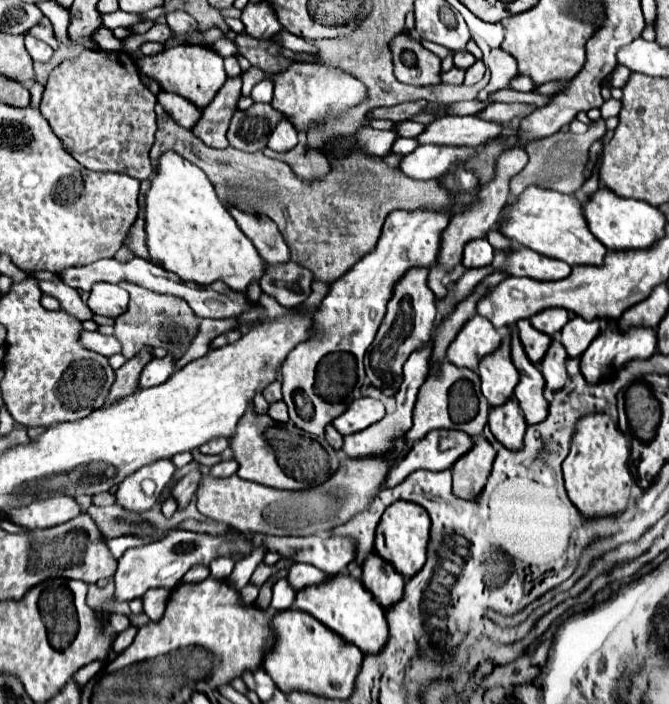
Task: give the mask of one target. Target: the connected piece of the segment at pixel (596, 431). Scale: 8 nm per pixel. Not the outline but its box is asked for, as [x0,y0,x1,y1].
[562,413,632,517]

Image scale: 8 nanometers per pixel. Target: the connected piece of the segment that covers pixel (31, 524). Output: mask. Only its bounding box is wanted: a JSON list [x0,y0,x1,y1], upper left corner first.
[8,495,84,529]

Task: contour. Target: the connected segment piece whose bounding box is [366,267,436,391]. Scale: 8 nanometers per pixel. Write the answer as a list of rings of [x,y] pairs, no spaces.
[[[412,267],[408,269],[402,279],[392,289],[392,299],[388,301],[386,317],[372,341],[368,355],[366,355],[366,375],[368,383],[380,389],[398,389],[402,383],[402,365],[410,357],[414,349],[424,345],[436,325],[436,305],[434,295],[428,287],[428,269],[426,267]]]

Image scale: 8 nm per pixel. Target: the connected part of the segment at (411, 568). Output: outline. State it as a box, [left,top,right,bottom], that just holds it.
[374,501,430,577]

